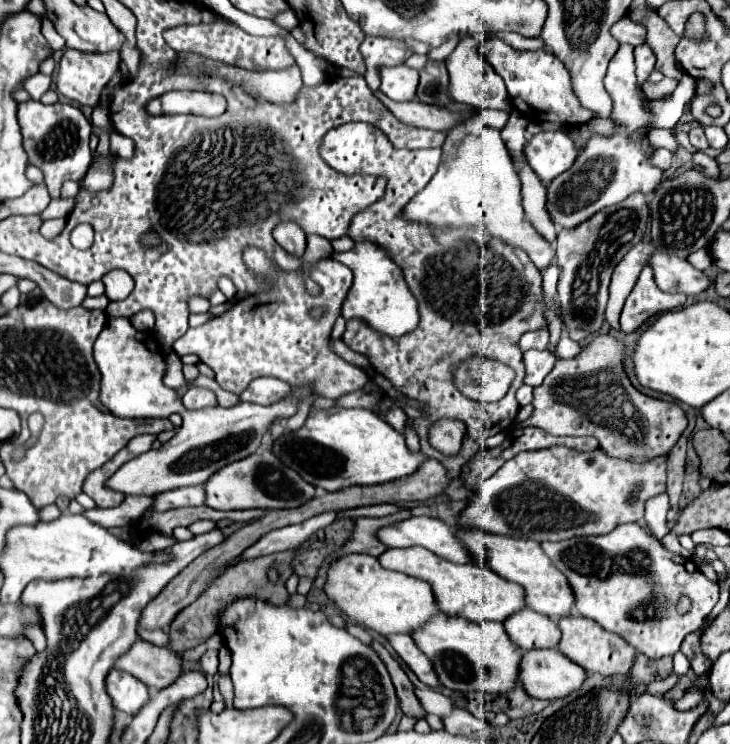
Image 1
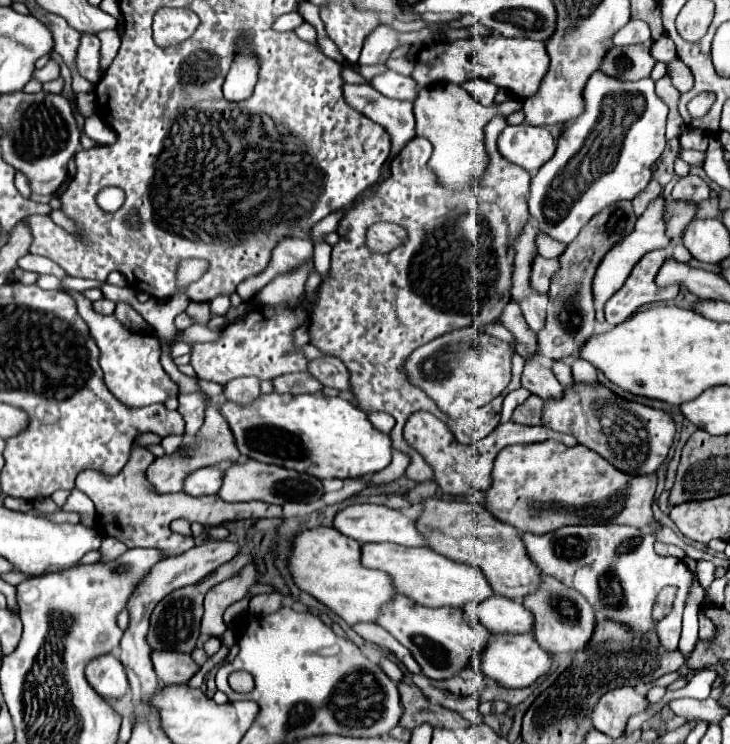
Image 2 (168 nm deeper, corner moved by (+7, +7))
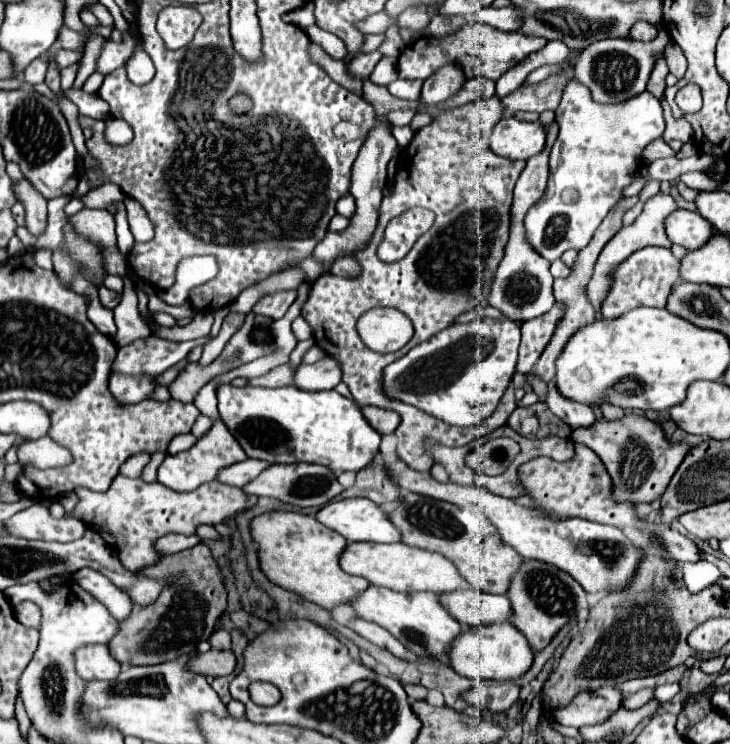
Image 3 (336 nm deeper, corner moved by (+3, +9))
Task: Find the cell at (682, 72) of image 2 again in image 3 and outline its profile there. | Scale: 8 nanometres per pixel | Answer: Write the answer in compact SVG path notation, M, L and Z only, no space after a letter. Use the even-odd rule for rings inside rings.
M669 43L669 45L665 47L665 57L667 57L667 63L669 63L669 71L671 71L675 77L681 79L681 77L685 75L685 69L687 69L683 51L681 51L675 43Z

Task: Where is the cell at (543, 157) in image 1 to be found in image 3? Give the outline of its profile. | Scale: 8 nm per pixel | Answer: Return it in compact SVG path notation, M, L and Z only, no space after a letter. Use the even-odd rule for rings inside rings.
M501 119L491 133L491 151L509 159L529 159L545 145L545 129L539 123Z

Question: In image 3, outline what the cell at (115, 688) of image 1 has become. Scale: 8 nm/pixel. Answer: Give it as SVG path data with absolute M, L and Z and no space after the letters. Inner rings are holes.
M83 645L75 651L75 669L83 681L109 681L121 671L121 665L109 655L107 645Z

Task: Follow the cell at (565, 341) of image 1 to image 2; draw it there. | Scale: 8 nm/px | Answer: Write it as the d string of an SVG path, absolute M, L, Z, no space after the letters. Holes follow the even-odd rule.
M579 355L573 357L571 361L571 371L573 371L573 379L575 383L593 383L597 381L597 371L589 361L583 361Z

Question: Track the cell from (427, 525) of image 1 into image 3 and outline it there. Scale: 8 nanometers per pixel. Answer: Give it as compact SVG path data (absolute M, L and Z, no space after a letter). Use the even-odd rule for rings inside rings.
M366 497L341 499L323 505L315 515L325 527L351 541L395 543L399 531L389 523L389 517Z

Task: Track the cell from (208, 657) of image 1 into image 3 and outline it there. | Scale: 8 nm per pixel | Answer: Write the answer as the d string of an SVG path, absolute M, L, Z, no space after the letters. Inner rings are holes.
M223 629L215 631L211 635L209 643L213 649L231 649L231 635L229 635L229 631L223 631Z

